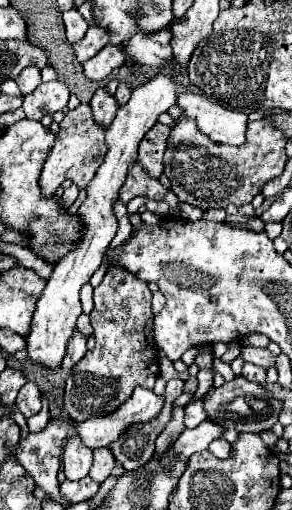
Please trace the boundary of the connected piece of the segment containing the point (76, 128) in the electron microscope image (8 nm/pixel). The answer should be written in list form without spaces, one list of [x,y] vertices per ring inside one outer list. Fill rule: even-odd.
[[[80,104],[76,110],[66,112],[64,120],[60,122],[60,132],[56,134],[54,148],[50,150],[48,160],[40,172],[38,184],[44,198],[54,196],[64,180],[72,180],[80,190],[88,186],[96,174],[96,168],[100,168],[100,160],[104,158],[104,132],[104,128],[96,128],[96,124],[92,124],[92,110],[88,104]]]

